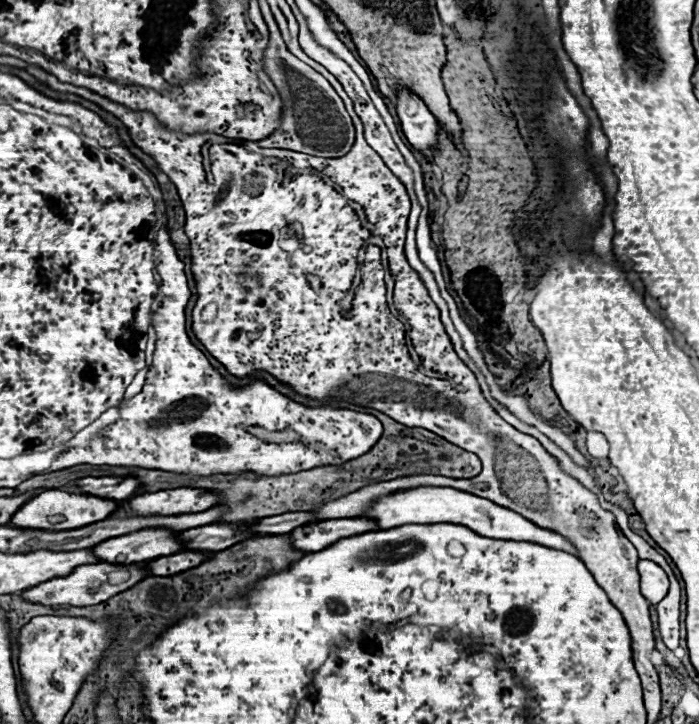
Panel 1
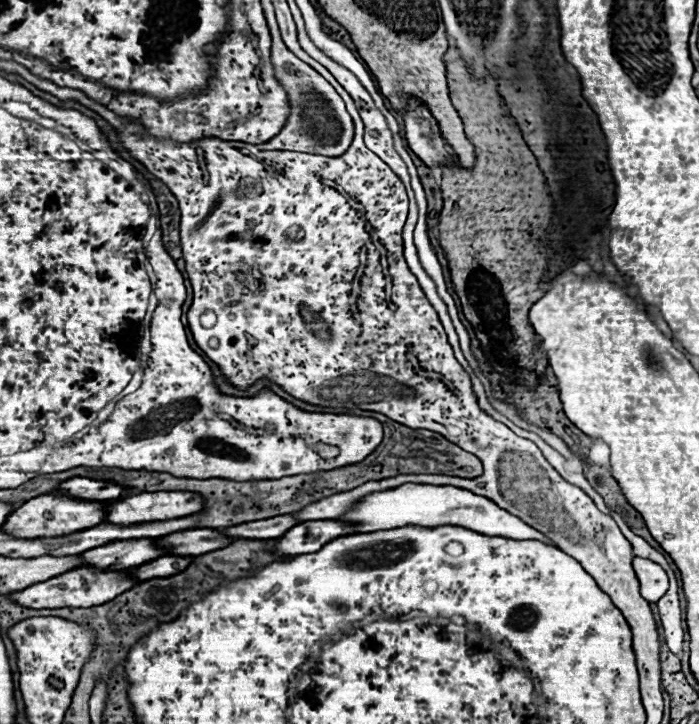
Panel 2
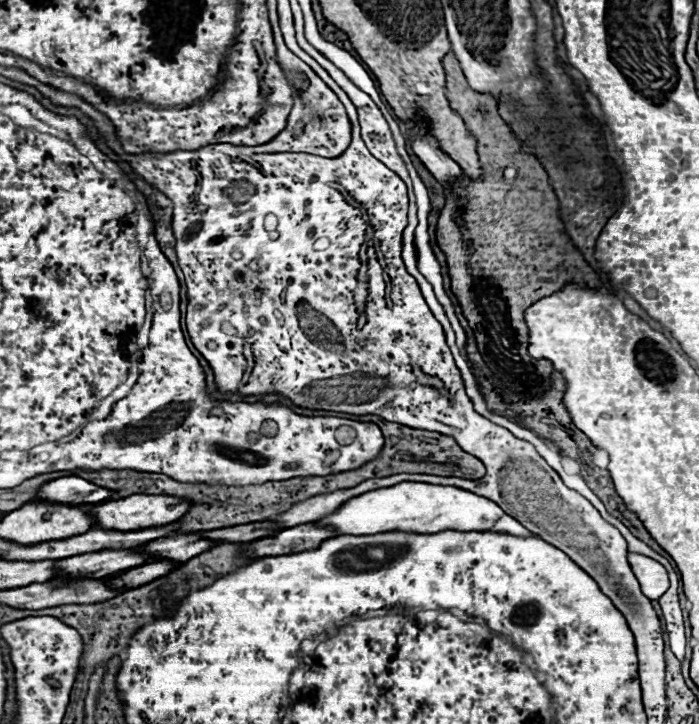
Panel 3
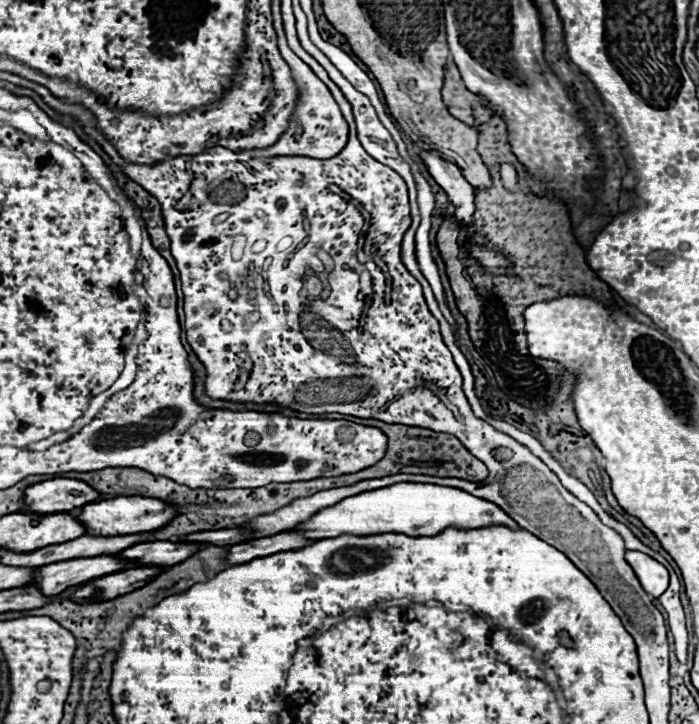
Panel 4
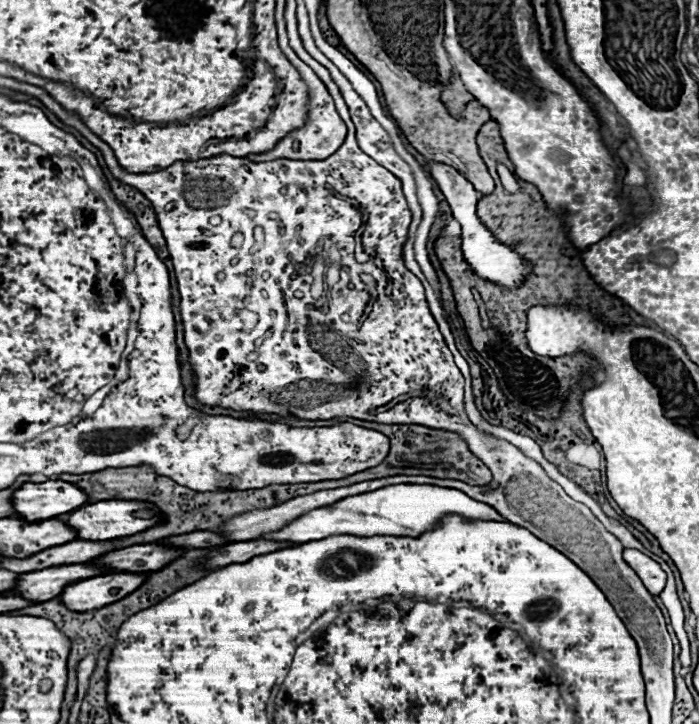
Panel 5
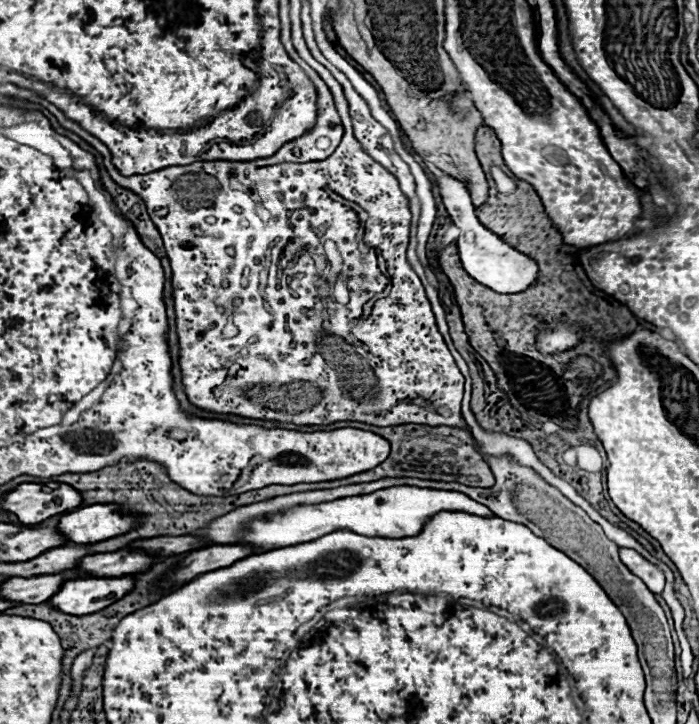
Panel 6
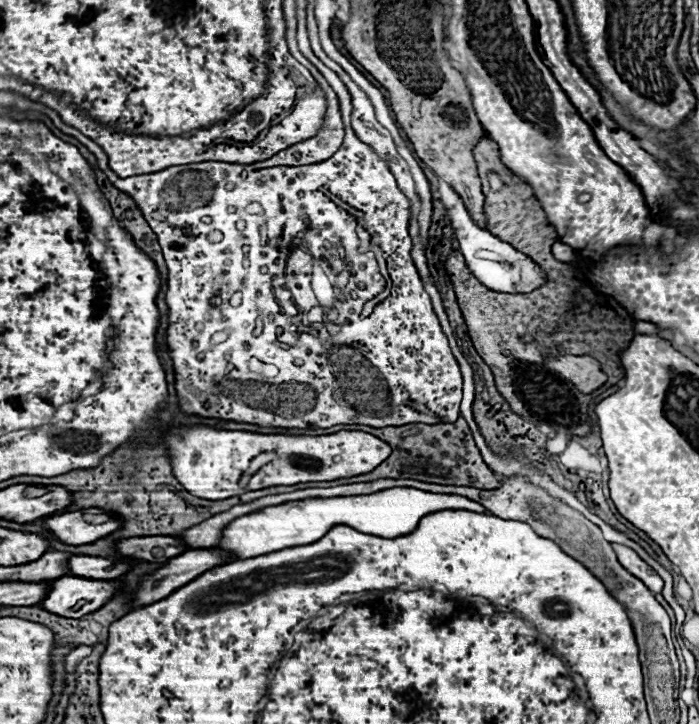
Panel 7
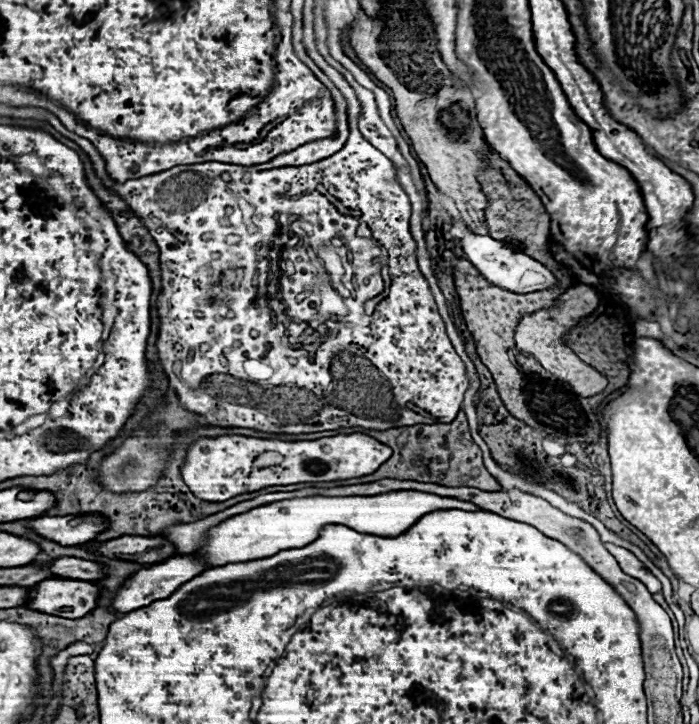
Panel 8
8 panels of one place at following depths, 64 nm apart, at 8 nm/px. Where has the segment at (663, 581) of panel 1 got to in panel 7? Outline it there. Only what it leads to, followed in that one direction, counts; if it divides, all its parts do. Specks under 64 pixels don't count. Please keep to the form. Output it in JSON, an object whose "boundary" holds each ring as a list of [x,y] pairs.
{"boundary":[[[614,544],[614,552],[616,552],[620,564],[622,564],[632,576],[638,576],[638,578],[650,588],[650,592],[654,592],[654,594],[662,592],[662,586],[664,586],[662,578],[660,578],[634,550],[630,550],[630,548],[622,546],[622,544]]]}

